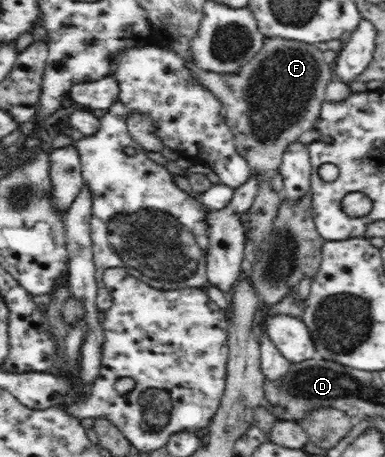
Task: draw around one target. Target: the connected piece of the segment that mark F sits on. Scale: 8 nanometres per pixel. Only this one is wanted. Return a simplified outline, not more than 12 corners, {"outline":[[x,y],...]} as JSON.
{"outline":[[263,39],[235,74],[202,72],[237,153],[261,174],[258,252],[284,153],[315,127],[333,81],[315,44]]}

